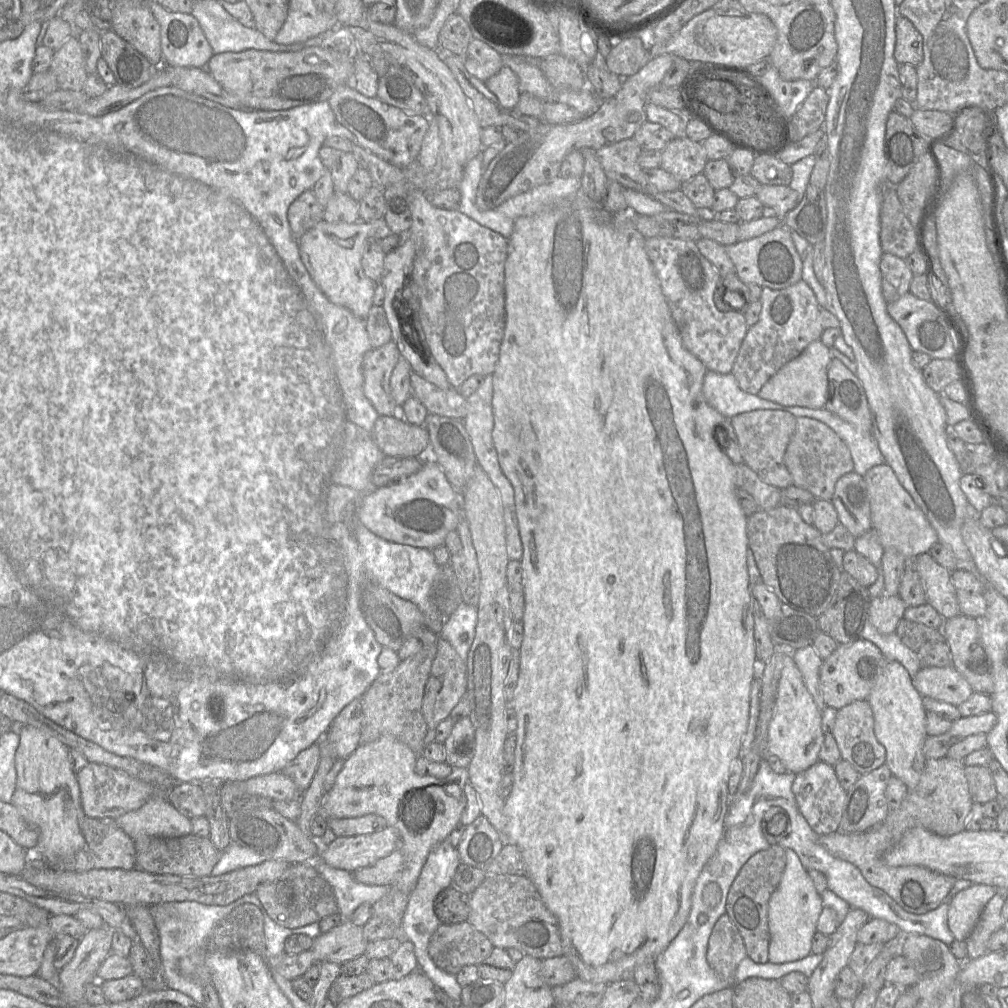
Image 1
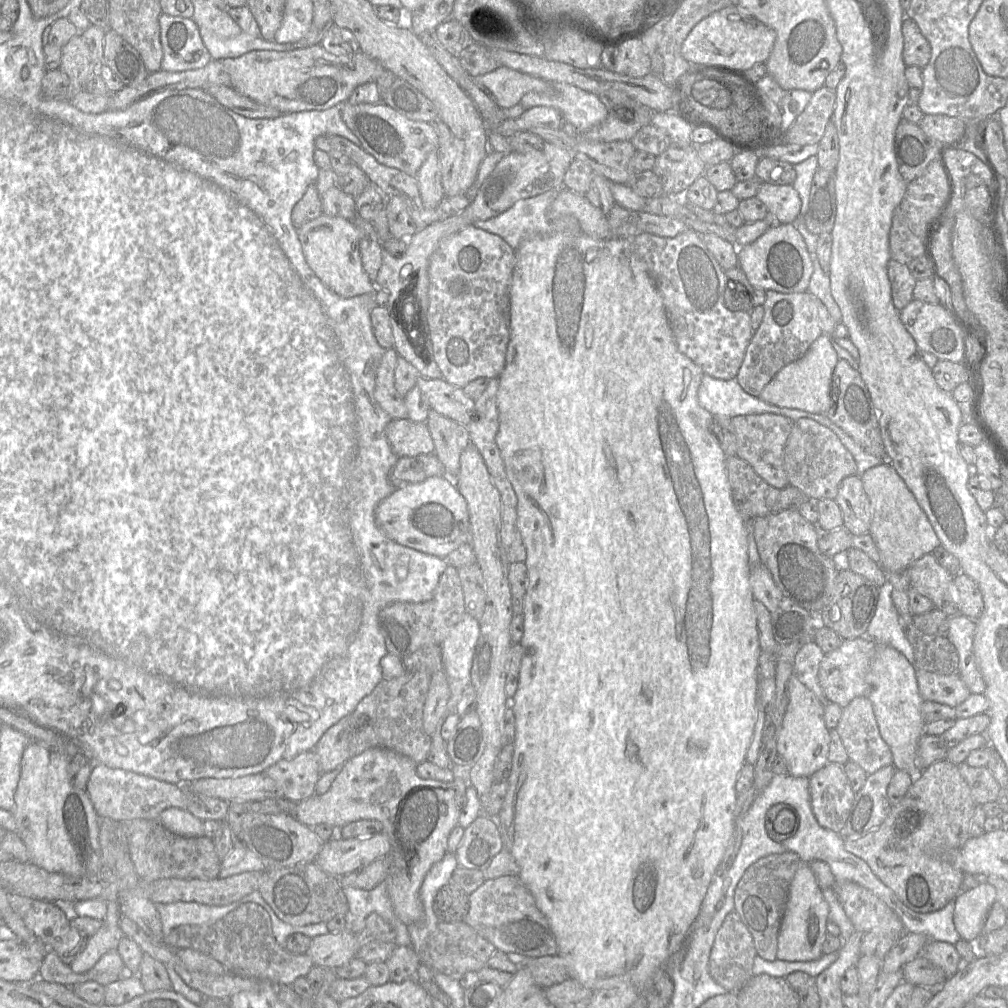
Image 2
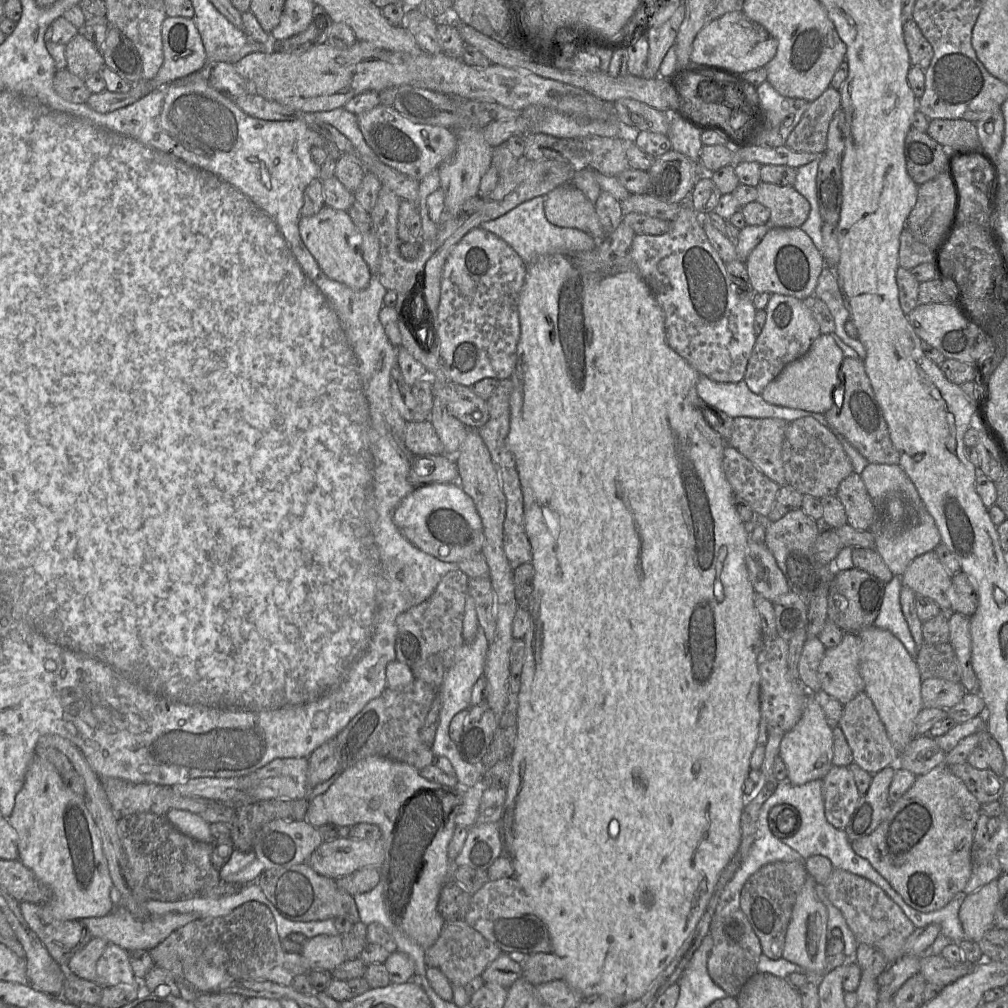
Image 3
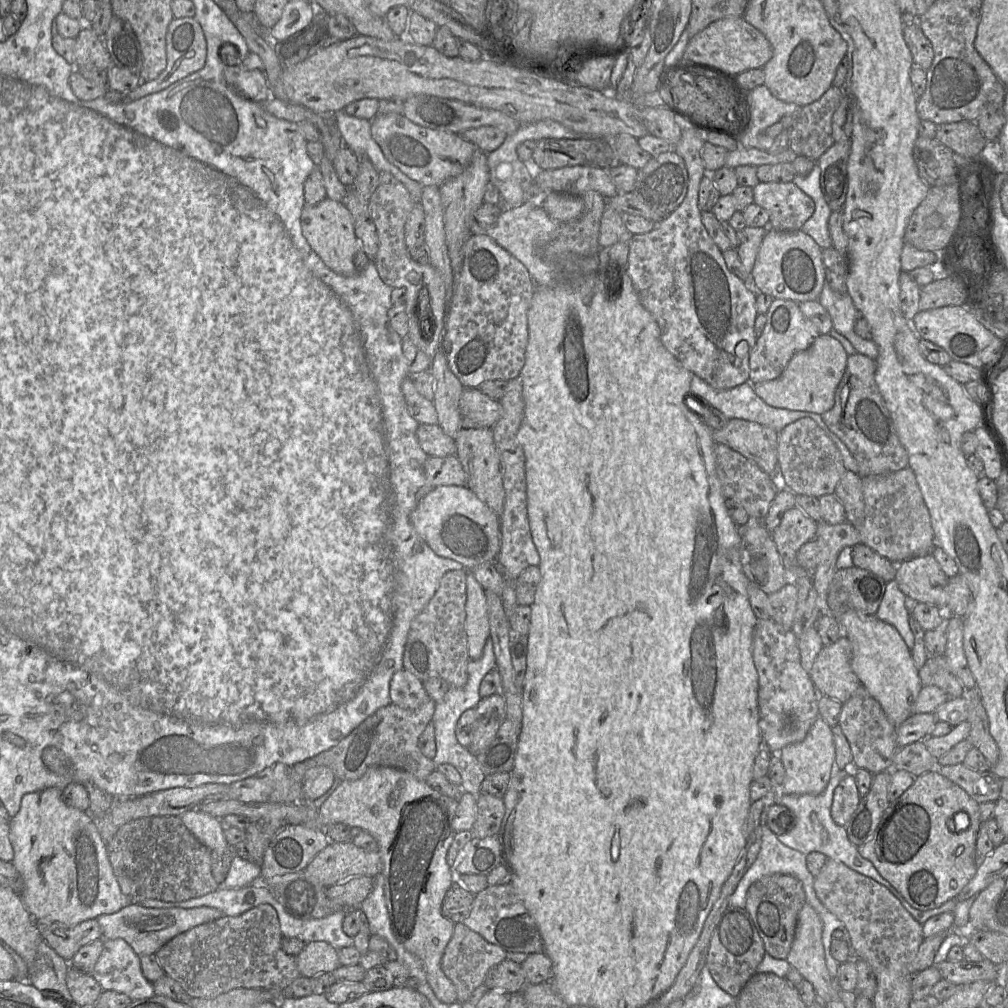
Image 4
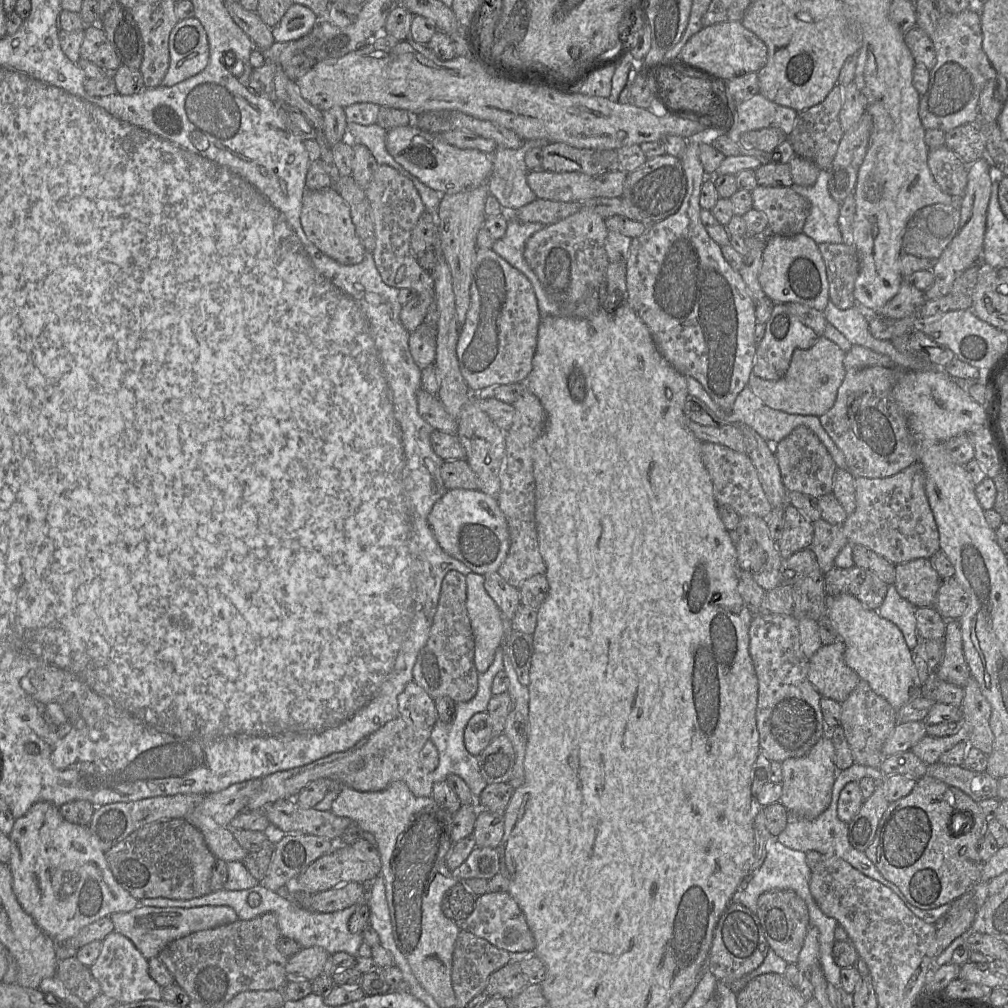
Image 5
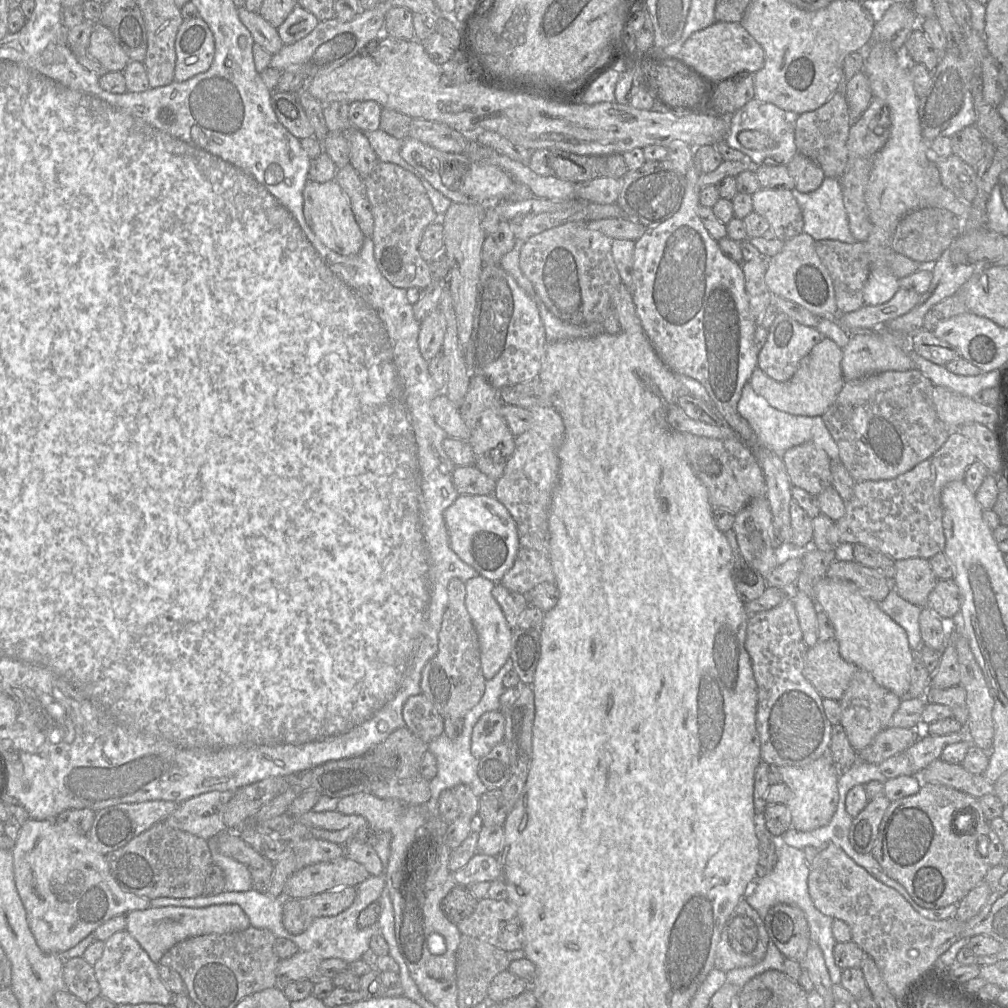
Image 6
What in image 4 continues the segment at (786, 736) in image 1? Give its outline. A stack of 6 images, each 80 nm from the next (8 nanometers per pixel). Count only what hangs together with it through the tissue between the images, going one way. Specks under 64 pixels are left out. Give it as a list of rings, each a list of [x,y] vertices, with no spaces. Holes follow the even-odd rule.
[[[818,717],[801,742],[785,746],[778,755],[785,769],[785,778],[781,787],[775,788],[779,788],[784,794],[821,794],[836,769],[832,727],[823,718]]]

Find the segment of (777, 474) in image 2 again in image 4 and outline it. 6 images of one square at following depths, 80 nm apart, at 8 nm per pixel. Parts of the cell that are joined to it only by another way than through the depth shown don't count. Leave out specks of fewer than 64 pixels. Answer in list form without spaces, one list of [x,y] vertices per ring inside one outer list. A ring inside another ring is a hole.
[[[731,419],[720,430],[712,430],[716,444],[723,444],[753,461],[769,476],[778,472],[778,438],[774,429],[756,422]]]

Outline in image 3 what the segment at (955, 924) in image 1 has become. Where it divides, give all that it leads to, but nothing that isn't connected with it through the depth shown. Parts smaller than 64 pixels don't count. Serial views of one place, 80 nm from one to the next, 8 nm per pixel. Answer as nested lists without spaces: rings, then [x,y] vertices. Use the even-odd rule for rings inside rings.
[[[993,880],[965,896],[958,916],[966,938],[978,943],[994,927],[998,892],[997,880]]]

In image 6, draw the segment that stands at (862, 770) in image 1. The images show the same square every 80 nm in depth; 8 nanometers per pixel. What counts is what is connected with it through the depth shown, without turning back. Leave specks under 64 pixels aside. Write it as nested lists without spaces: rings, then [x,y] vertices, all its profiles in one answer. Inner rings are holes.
[[[857,669],[847,689],[839,700],[840,724],[843,726],[852,748],[858,753],[871,744],[875,736],[890,726],[894,713],[899,708],[901,697],[876,683],[873,676]]]

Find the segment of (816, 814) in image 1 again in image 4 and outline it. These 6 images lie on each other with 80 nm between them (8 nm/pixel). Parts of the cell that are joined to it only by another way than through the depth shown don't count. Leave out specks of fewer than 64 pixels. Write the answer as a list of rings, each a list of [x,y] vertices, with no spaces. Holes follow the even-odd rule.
[[[854,772],[845,776],[833,793],[831,817],[839,826],[846,826],[858,808],[861,797],[856,785]]]

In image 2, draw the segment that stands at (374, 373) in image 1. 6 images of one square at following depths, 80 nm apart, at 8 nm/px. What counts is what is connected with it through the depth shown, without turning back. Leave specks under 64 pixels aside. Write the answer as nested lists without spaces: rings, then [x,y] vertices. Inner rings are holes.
[[[387,349],[381,357],[377,373],[374,396],[381,408],[393,419],[408,419],[405,397],[395,388],[395,369],[398,354]]]

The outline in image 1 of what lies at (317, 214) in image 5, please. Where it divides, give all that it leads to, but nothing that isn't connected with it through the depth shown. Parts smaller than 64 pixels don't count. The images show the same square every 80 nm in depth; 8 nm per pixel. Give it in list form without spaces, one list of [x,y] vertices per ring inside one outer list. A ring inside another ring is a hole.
[[[324,220],[309,229],[298,241],[300,258],[311,278],[325,296],[336,305],[349,309],[355,316],[366,319],[373,306],[373,294],[376,283],[364,273],[361,266],[363,246],[367,238],[378,237],[380,234],[390,234],[386,231],[383,221],[356,223],[329,223]]]

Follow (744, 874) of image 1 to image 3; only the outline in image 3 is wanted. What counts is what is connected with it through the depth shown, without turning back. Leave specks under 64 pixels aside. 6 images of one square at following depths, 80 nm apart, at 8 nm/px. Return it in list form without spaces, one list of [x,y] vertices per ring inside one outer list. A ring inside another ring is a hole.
[[[776,861],[762,866],[743,885],[739,909],[745,914],[757,935],[762,954],[772,960],[782,958],[792,909],[805,882],[807,873],[804,861]]]

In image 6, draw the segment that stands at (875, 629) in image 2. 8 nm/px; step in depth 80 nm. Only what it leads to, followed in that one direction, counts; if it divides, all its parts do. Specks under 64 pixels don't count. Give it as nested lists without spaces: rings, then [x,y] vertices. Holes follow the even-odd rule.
[[[894,588],[879,603],[881,610],[890,616],[907,633],[909,647],[915,652],[922,646],[919,628],[919,615],[922,607],[913,605],[902,599]]]

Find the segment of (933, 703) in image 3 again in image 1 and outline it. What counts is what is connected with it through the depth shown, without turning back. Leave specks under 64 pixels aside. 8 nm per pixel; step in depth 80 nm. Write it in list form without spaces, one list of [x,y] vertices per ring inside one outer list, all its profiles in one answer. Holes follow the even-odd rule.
[[[953,666],[922,667],[913,678],[913,684],[923,697],[957,707],[974,693],[967,680]]]

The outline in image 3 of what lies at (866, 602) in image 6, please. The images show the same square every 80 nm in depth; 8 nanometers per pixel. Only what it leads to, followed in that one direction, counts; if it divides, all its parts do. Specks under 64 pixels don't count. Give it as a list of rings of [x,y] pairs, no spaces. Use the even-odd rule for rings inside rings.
[[[871,625],[857,634],[861,641],[859,671],[864,682],[864,692],[873,702],[892,745],[901,753],[915,738],[915,720],[923,708],[923,679],[916,660],[888,630]]]

